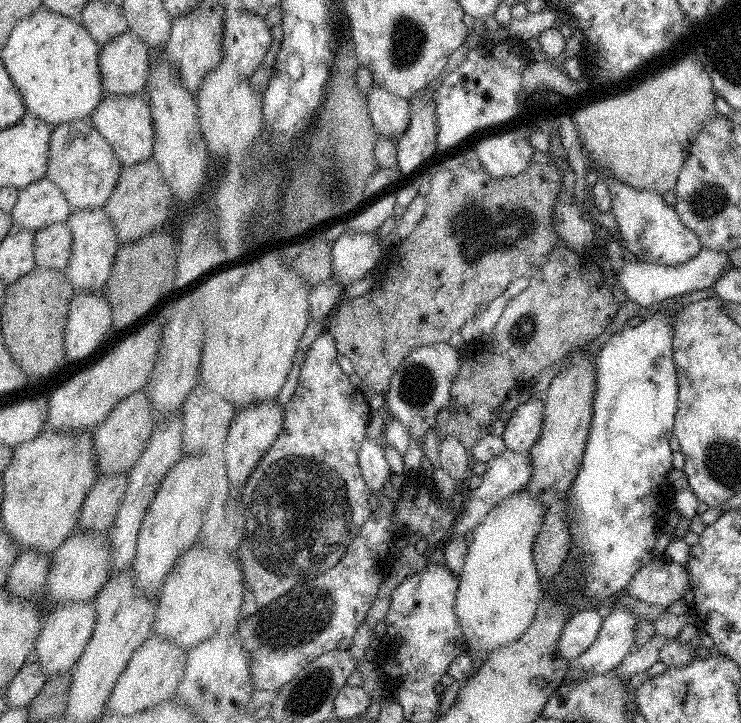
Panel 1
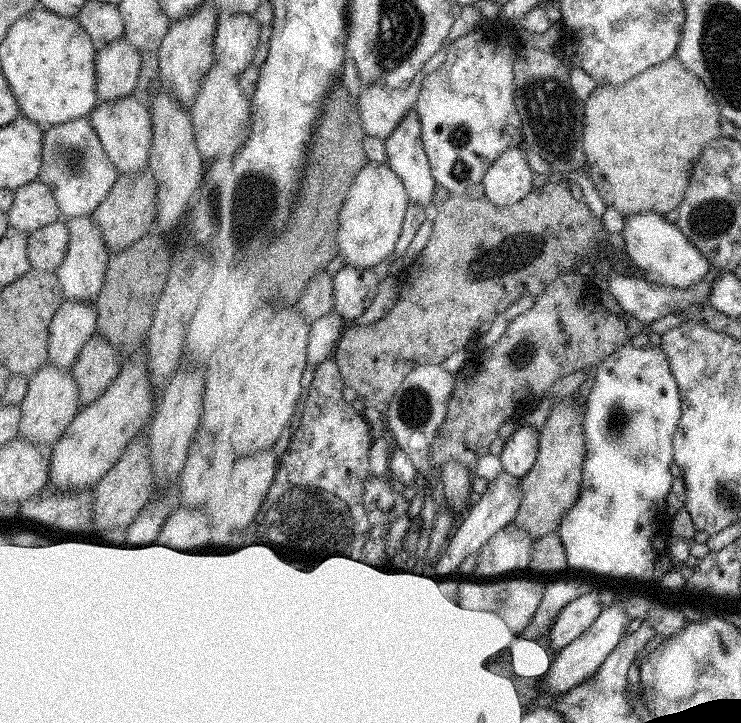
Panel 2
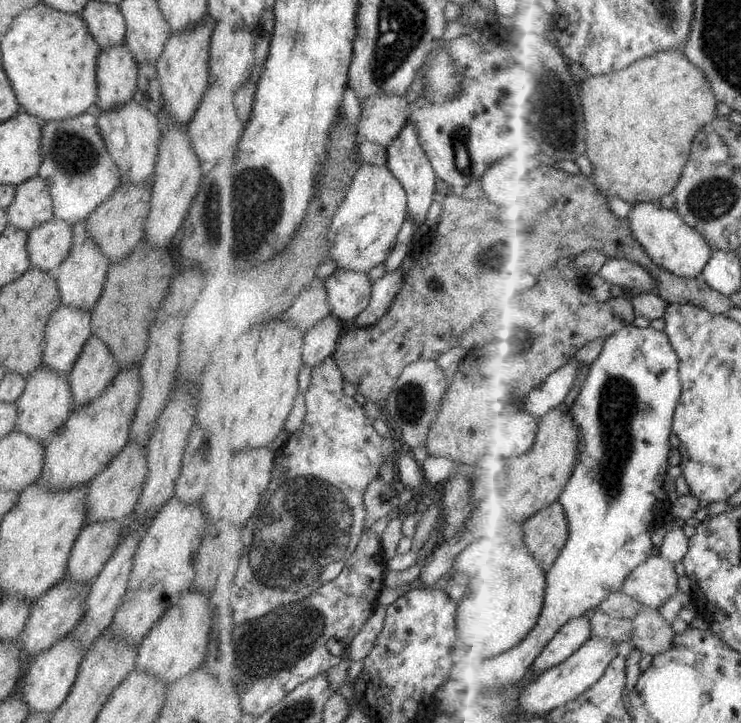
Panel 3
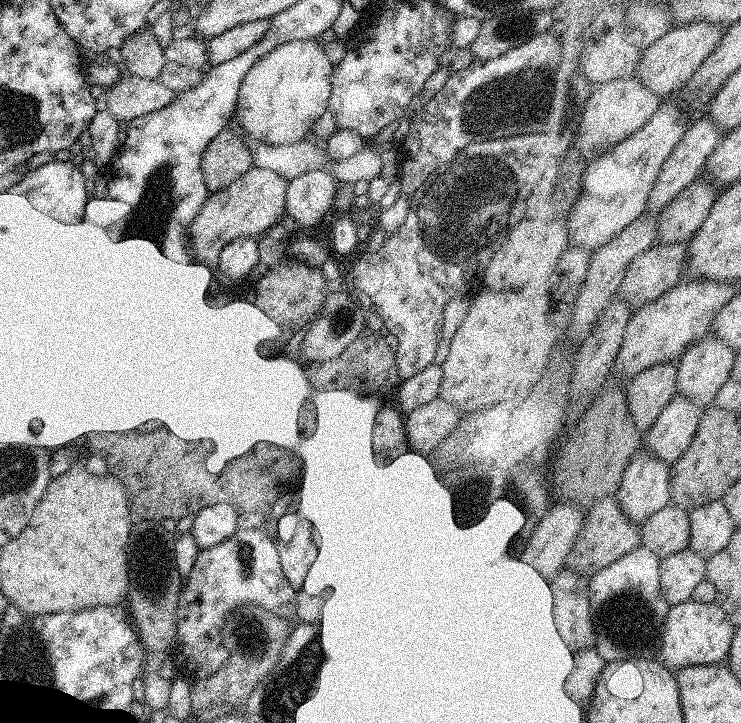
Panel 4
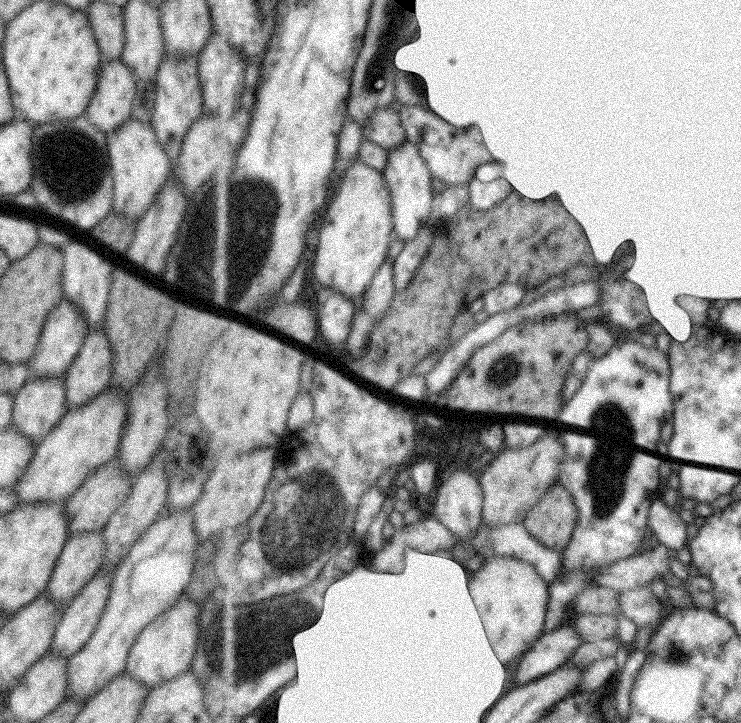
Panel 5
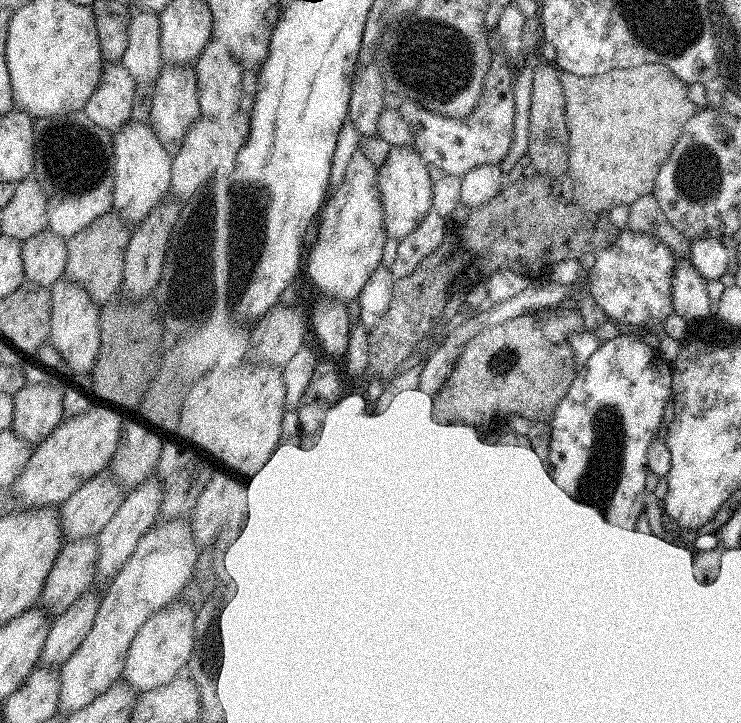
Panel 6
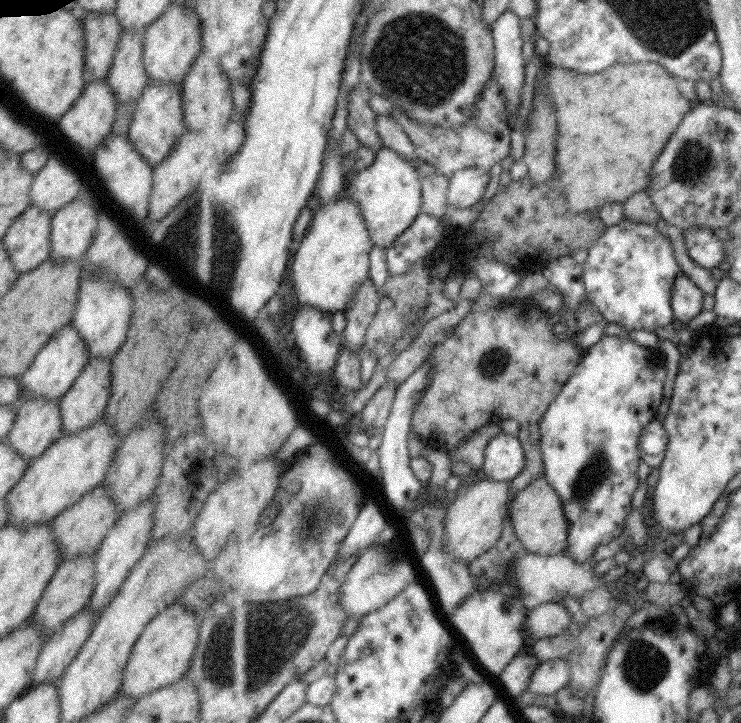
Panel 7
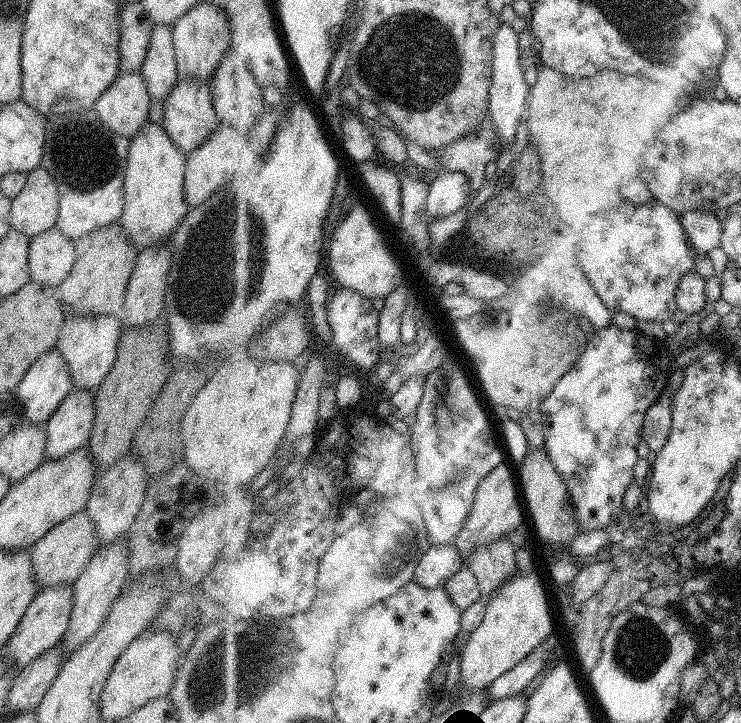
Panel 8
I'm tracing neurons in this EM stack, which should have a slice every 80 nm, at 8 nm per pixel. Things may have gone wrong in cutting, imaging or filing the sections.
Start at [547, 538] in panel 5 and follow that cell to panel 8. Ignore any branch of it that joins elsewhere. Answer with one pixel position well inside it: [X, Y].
[544, 499]

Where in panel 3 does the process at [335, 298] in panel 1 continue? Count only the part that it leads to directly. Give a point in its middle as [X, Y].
[320, 344]

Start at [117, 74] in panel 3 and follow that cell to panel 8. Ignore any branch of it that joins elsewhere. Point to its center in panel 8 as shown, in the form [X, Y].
[124, 106]

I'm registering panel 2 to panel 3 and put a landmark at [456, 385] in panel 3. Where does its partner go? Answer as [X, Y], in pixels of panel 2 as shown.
[455, 390]

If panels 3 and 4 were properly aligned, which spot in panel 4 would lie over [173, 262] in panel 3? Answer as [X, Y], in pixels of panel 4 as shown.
[548, 498]

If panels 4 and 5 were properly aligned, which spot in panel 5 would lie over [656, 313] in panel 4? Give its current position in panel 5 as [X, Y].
[99, 445]

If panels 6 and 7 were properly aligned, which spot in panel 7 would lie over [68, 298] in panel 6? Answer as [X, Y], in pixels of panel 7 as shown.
[96, 269]

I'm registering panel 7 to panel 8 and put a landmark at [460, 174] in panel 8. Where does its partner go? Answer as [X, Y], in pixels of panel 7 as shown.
[471, 166]

